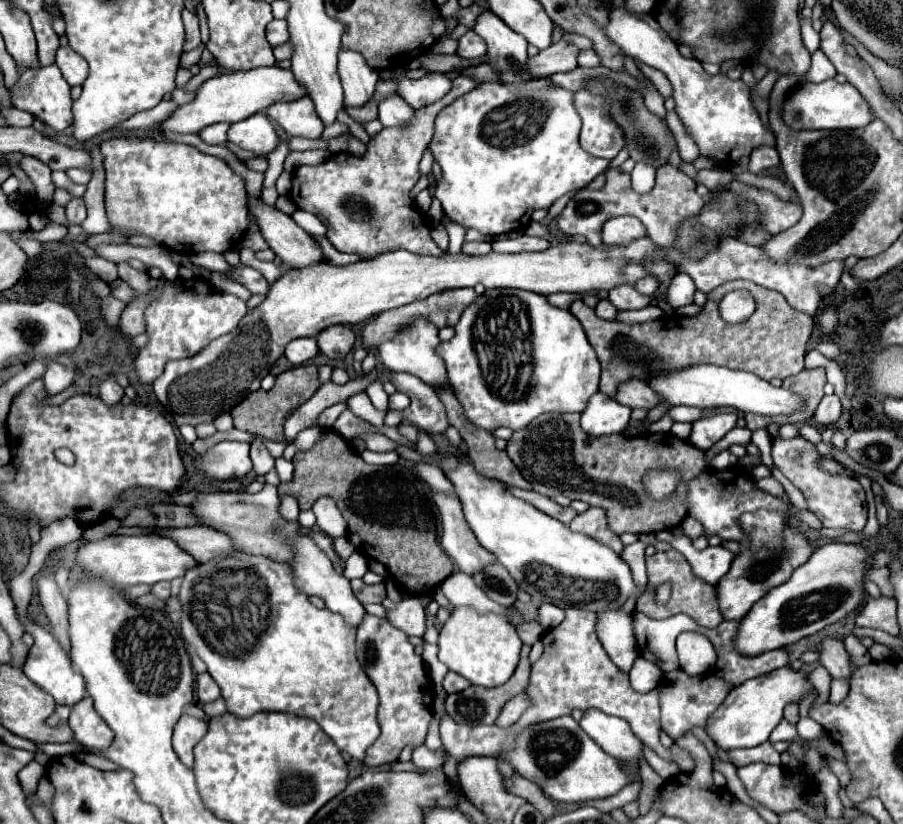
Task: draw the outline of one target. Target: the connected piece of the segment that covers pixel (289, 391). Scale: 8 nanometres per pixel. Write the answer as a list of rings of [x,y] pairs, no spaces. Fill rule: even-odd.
[[[303,364],[295,366],[283,374],[277,376],[277,382],[273,390],[257,390],[255,394],[249,394],[241,404],[237,404],[231,410],[233,424],[239,430],[283,430],[283,422],[287,420],[289,412],[299,408],[303,402],[307,402],[319,388],[317,380],[317,366],[315,364]]]

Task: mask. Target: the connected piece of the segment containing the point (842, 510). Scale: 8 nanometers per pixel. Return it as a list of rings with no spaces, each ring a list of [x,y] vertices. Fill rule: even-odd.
[[[797,436],[791,440],[773,440],[773,462],[783,472],[783,476],[797,486],[807,500],[809,510],[821,520],[825,528],[845,528],[851,532],[861,532],[867,524],[867,494],[859,480],[843,478],[843,476],[829,476],[817,466],[819,454],[815,446]]]

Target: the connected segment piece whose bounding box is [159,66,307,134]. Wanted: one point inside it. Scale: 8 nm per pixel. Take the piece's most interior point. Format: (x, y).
(228, 97)

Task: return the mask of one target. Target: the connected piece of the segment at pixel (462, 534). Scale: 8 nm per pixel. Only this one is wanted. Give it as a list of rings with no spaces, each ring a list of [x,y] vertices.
[[[433,492],[435,504],[441,512],[443,518],[443,534],[441,534],[441,546],[445,554],[455,562],[457,570],[463,574],[473,576],[475,572],[483,570],[489,564],[495,564],[497,558],[487,552],[471,532],[463,510],[461,502],[455,500],[453,496]]]

